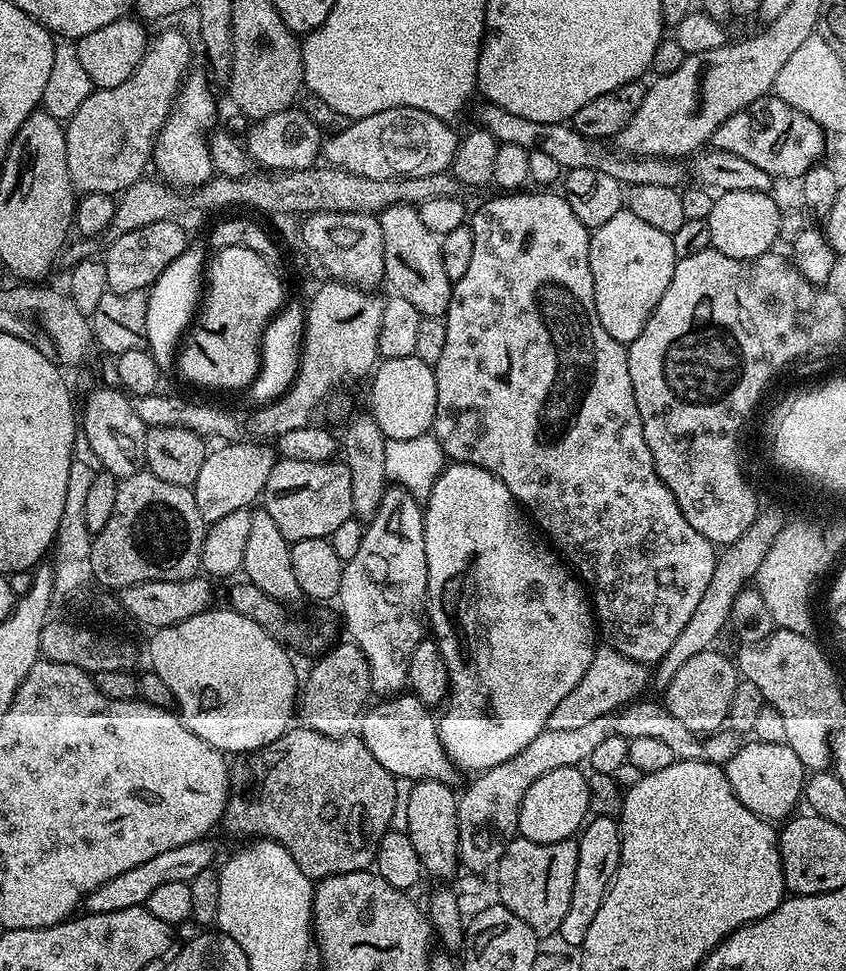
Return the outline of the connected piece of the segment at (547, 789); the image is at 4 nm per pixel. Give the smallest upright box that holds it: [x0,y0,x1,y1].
[519,767,590,842]

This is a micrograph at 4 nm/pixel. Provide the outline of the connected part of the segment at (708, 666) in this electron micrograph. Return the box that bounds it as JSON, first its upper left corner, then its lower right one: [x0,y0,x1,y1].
[662,650,738,734]

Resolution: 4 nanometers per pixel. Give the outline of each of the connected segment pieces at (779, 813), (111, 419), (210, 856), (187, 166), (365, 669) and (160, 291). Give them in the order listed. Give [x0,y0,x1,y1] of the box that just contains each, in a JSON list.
[[723,738,806,822],[82,386,149,478],[82,839,217,913],[153,71,216,188],[298,642,372,738],[146,240,206,372]]

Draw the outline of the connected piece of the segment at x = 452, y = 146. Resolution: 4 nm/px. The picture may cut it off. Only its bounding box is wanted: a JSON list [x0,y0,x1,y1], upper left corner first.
[322,108,461,180]

